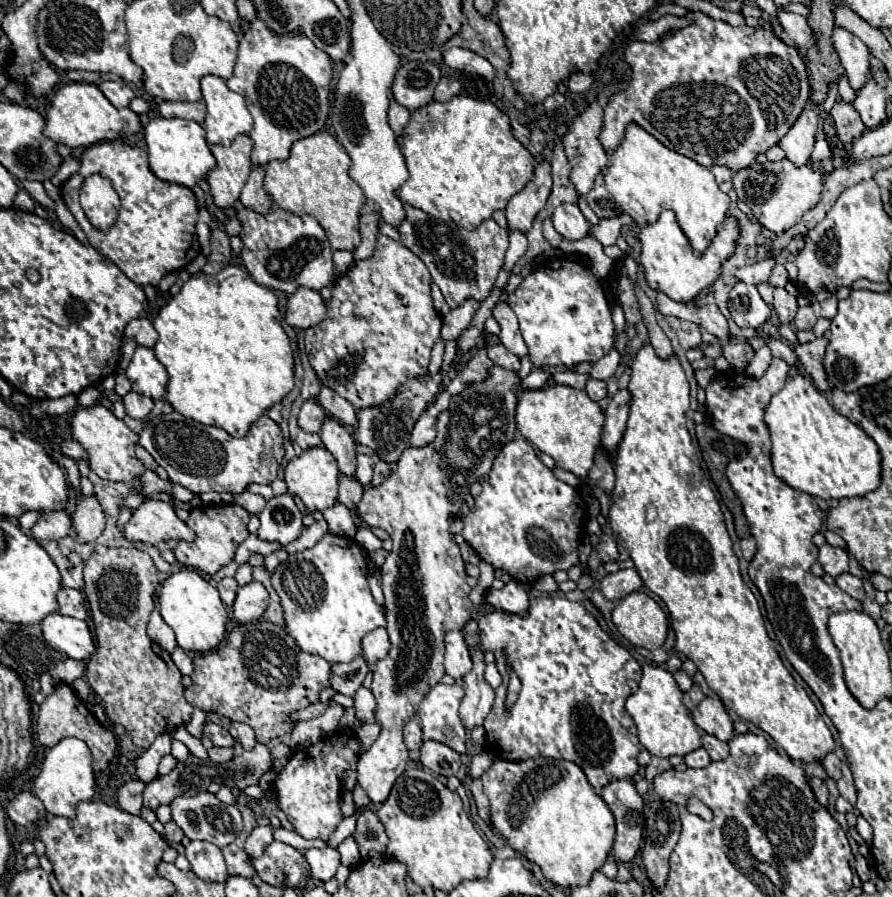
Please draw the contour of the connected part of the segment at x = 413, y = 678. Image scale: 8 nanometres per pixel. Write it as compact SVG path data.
M493 365L489 369L489 377L483 383L473 383L461 395L451 399L445 415L439 417L437 439L427 447L407 447L397 463L397 469L377 487L365 487L363 499L359 503L359 523L367 527L381 527L389 533L393 541L393 549L387 555L381 577L383 577L383 595L387 609L387 631L391 637L389 655L375 663L373 669L373 685L371 693L377 699L377 721L381 723L381 733L367 753L359 755L357 761L357 781L373 803L383 803L389 797L389 791L397 779L405 771L409 761L409 749L403 743L403 725L415 715L415 707L423 701L427 691L441 681L445 675L443 669L443 635L445 621L467 621L475 615L475 607L469 595L461 589L465 581L465 563L459 553L459 545L455 543L455 535L449 531L457 513L461 513L465 499L469 497L469 487L477 483L491 471L493 459L497 453L515 439L515 397L521 379L517 373Z

